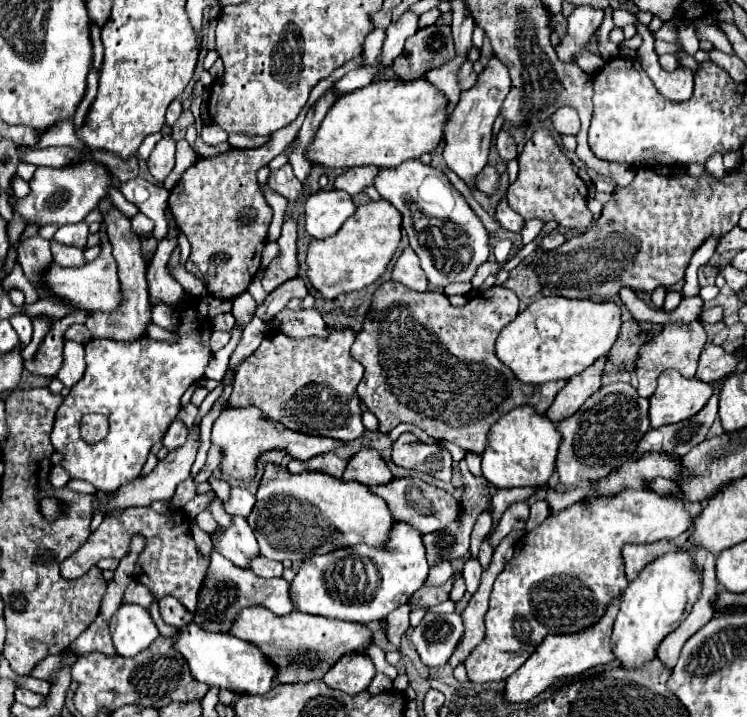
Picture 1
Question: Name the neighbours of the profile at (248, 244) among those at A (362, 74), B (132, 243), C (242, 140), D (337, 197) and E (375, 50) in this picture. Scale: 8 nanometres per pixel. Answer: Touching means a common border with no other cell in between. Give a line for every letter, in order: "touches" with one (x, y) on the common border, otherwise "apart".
A: touches (347, 72)
B: apart
C: touches (252, 148)
D: apart
E: touches (362, 60)

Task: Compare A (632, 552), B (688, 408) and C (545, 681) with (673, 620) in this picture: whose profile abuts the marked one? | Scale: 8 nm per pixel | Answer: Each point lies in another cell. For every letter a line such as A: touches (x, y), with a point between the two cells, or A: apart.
A: touches (651, 561)
B: apart
C: touches (612, 629)

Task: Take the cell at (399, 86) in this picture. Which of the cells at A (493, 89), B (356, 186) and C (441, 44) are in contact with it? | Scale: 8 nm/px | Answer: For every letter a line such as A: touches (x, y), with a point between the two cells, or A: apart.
A: touches (445, 125)
B: touches (365, 166)
C: touches (409, 81)

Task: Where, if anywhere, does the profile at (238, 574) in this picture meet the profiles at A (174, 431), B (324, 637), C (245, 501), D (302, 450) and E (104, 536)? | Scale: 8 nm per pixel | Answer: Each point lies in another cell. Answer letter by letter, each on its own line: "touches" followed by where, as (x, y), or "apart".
A: apart
B: touches (263, 606)
C: apart
D: apart
E: touches (203, 584)

